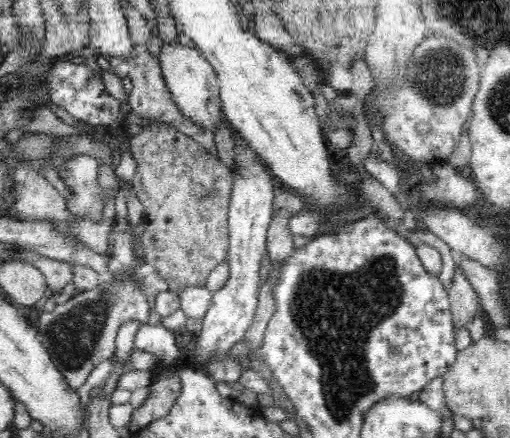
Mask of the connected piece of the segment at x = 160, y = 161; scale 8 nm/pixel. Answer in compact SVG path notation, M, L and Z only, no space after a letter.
M152 120L151 128L143 127L142 131L138 135L131 136L130 148L136 158L136 171L132 179L132 189L136 190L138 198L142 200L144 207L144 219L146 220L147 226L143 234L141 235L141 243L143 244L144 252L144 263L149 263L154 267L155 272L169 283L168 289L174 295L177 295L178 299L182 296L182 293L190 287L205 287L210 273L220 265L224 263L228 258L229 252L229 231L228 231L228 211L229 203L231 200L231 189L232 189L232 172L228 166L224 165L220 159L216 159L207 149L204 149L195 138L190 137L174 128L172 124L166 124L166 122L160 123L156 120Z

